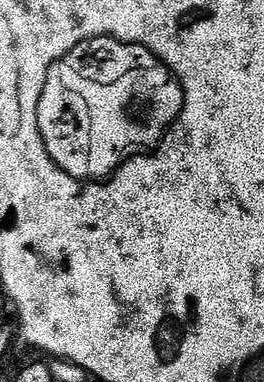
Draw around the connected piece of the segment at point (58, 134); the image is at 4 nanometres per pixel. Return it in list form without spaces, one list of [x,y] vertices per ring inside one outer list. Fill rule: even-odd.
[[[93,36],[85,42],[85,48],[77,48],[65,64],[57,62],[53,68],[53,76],[49,76],[49,88],[45,88],[45,100],[41,100],[41,132],[45,132],[45,140],[49,140],[49,152],[57,156],[57,164],[61,168],[69,168],[73,176],[101,176],[101,172],[109,172],[129,148],[137,148],[137,144],[153,144],[157,136],[161,136],[161,128],[165,128],[173,118],[173,112],[181,107],[181,92],[177,85],[169,84],[159,92],[153,92],[149,100],[135,100],[135,90],[127,86],[119,86],[119,74],[115,74],[115,44],[113,40],[100,40]]]

